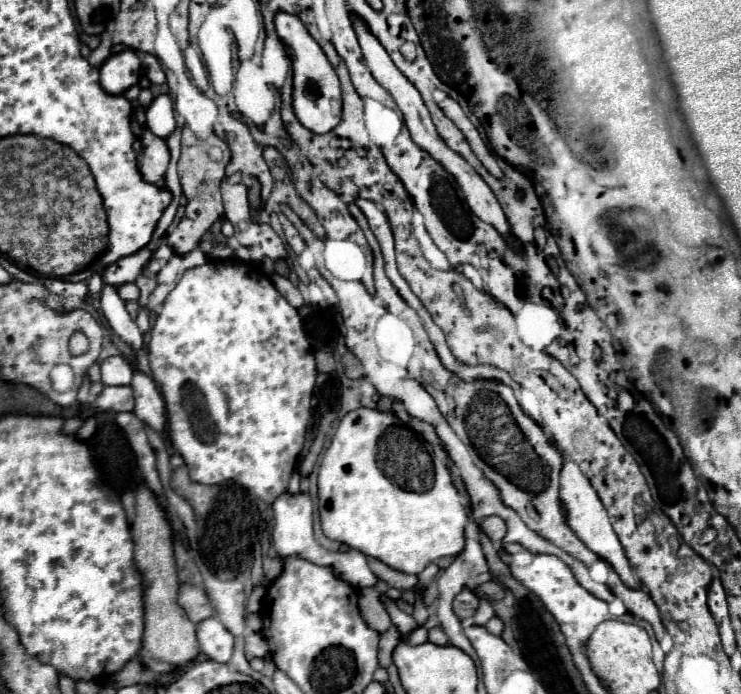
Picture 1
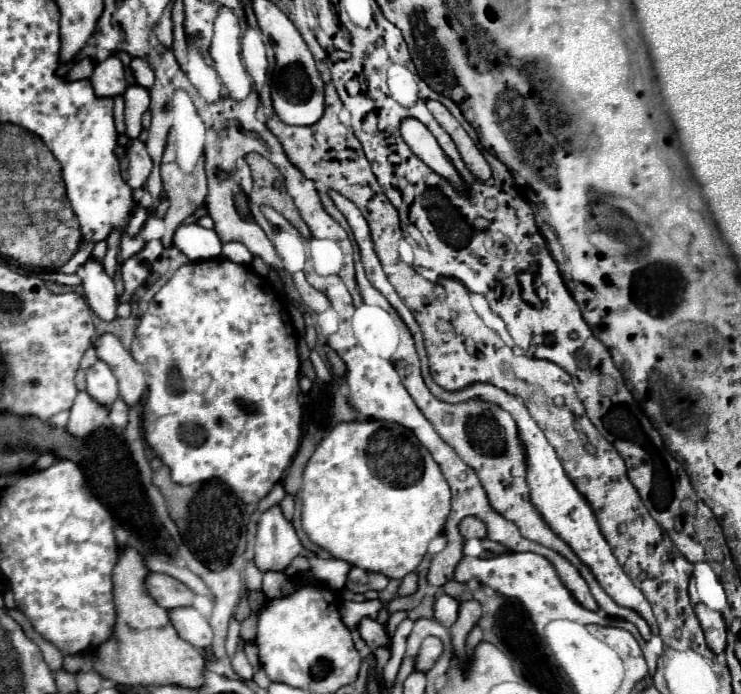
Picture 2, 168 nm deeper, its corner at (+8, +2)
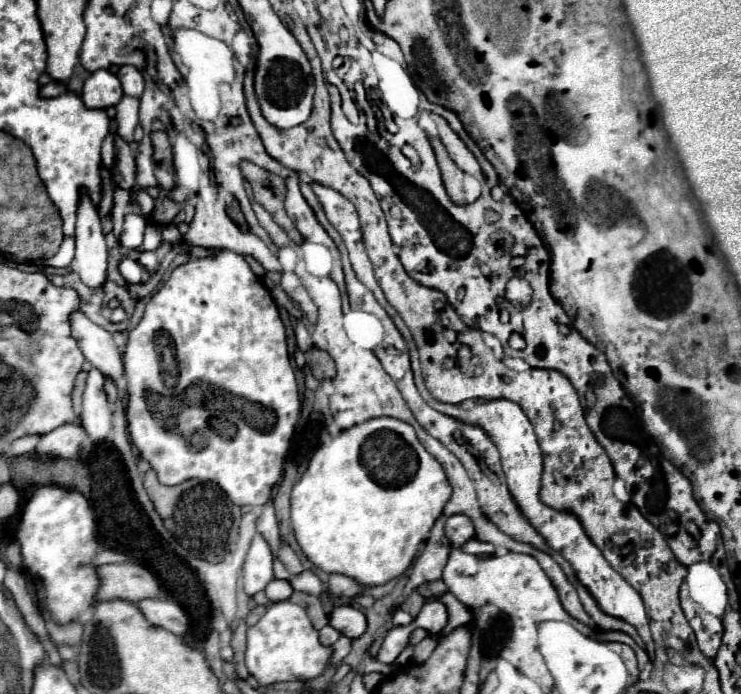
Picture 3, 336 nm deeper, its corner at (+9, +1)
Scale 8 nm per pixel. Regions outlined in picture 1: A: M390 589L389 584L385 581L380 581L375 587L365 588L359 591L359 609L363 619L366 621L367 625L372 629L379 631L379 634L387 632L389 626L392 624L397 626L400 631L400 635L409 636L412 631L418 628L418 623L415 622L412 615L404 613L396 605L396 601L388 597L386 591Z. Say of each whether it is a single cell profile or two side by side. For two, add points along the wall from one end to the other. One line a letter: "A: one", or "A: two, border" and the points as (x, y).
A: two, border (385, 592), (381, 592), (378, 598), (392, 623)

